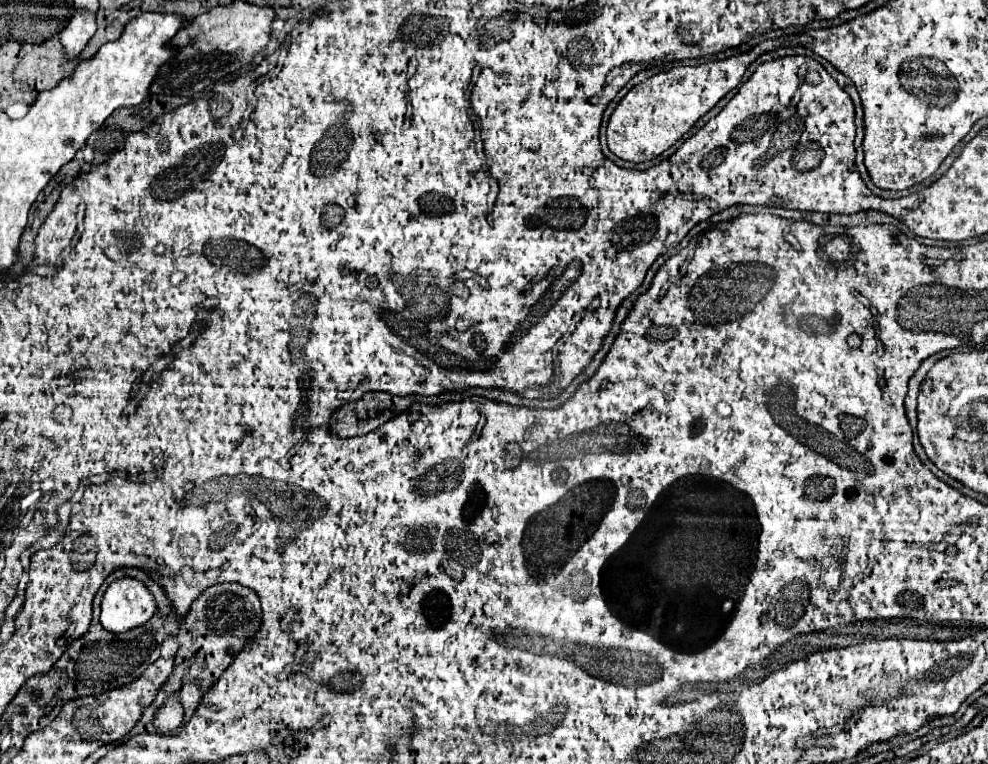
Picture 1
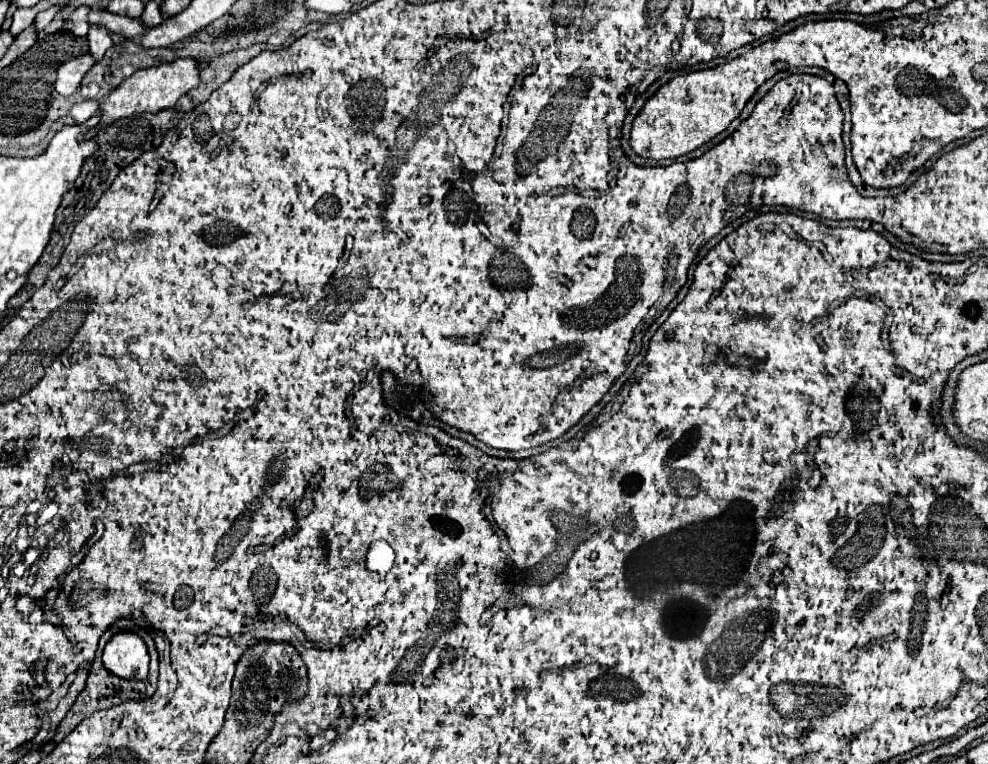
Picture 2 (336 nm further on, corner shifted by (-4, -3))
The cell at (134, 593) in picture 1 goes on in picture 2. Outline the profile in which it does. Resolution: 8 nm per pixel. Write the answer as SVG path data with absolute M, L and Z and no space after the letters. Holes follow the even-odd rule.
M120 631L104 647L104 667L124 679L146 679L148 647L138 633Z

